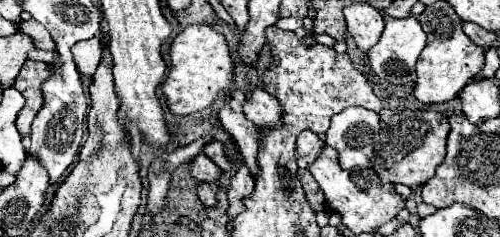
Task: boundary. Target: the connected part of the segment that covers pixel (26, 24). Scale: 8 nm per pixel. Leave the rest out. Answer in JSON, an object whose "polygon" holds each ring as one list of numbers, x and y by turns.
{"polygon":[[21,21,21,23,19,23,19,29,21,29,23,33,27,33,29,37,33,37,37,49,55,51,57,45,55,45,51,33,49,33,41,23,37,23,37,21]]}

